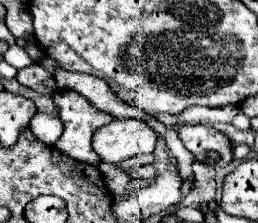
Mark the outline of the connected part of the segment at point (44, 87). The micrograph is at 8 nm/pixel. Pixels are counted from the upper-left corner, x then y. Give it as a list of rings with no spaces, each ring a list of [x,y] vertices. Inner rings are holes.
[[[31,64],[23,70],[19,70],[17,74],[17,80],[23,84],[23,86],[29,86],[31,90],[35,92],[41,92],[41,94],[49,94],[51,90],[55,90],[55,80],[49,72],[45,72],[39,64]]]

